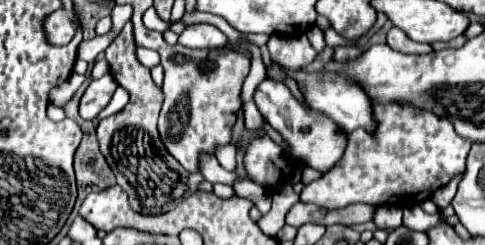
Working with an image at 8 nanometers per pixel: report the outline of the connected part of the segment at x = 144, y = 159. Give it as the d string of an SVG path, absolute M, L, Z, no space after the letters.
M127 22L121 30L121 34L111 42L111 46L105 50L105 58L111 64L111 74L123 88L129 90L131 98L129 104L109 116L103 118L97 126L97 140L101 154L105 156L109 168L113 170L117 184L127 192L129 204L139 214L165 214L167 204L179 202L183 198L189 198L199 190L199 184L203 182L201 174L189 174L179 166L175 158L165 150L159 132L157 132L157 116L163 104L163 90L155 86L149 68L145 68L137 56L135 56L135 38L133 38L133 26Z

